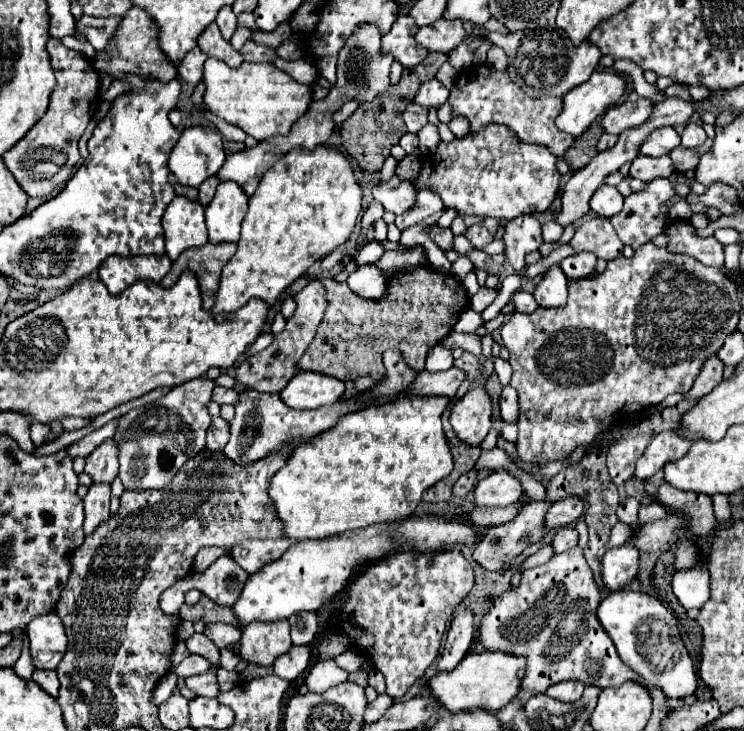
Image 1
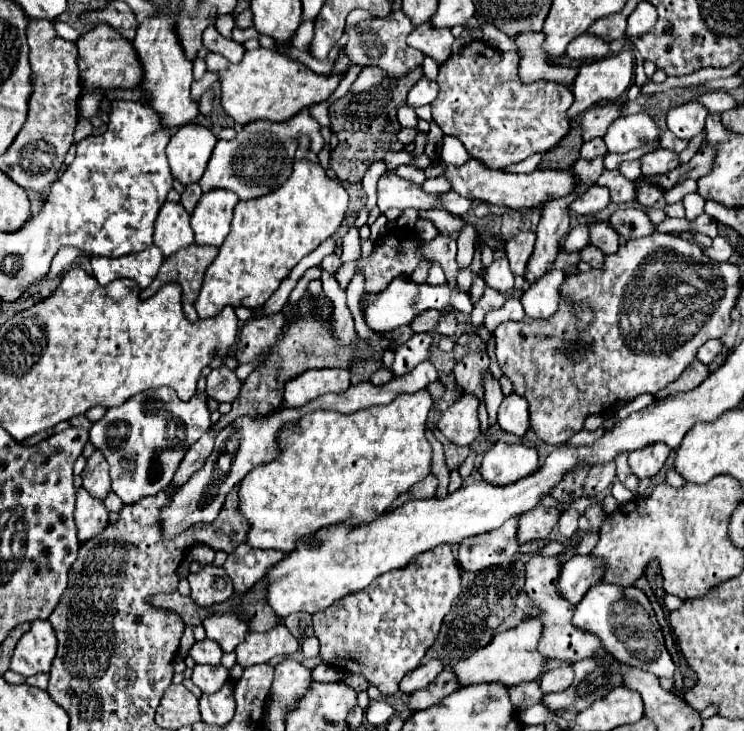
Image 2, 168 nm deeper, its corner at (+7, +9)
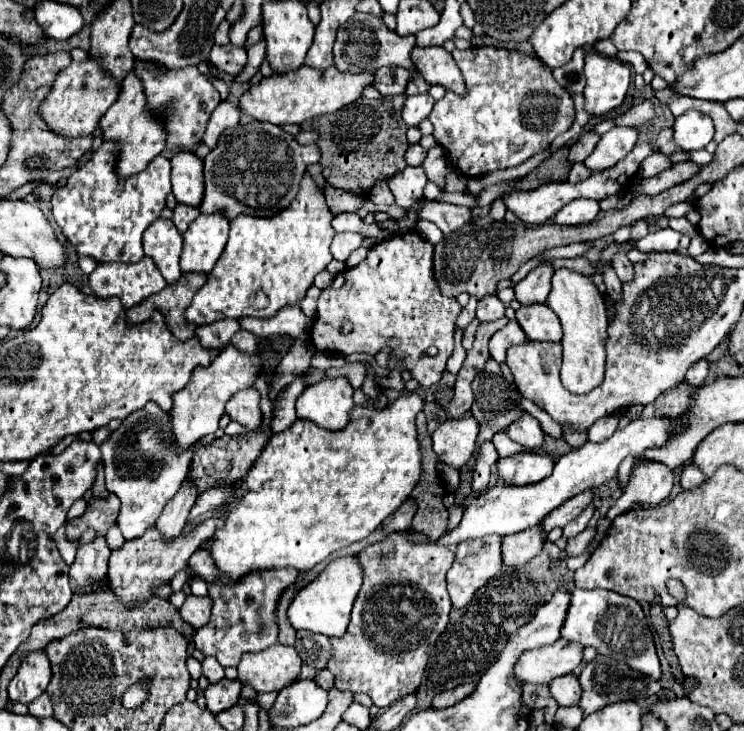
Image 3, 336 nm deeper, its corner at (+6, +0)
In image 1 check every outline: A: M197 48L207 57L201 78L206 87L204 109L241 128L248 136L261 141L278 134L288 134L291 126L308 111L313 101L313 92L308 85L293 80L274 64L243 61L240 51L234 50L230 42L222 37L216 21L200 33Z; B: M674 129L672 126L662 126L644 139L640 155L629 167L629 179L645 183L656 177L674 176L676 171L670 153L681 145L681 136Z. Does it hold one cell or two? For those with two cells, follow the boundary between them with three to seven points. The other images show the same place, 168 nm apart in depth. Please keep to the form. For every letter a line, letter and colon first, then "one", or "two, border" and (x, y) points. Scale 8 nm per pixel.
A: two, border (207, 57), (211, 56), (221, 59), (230, 67), (235, 67), (243, 61)
B: two, border (669, 154), (659, 156), (640, 155)

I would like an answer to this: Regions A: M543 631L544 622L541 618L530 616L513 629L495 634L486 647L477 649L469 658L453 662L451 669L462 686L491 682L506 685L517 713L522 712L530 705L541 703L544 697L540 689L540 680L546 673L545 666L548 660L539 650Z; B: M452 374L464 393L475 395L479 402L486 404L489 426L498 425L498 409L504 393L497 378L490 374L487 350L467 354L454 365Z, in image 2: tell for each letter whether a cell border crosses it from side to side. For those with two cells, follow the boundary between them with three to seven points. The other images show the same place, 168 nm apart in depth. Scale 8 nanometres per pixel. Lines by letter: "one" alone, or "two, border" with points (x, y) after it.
A: two, border (539, 682), (533, 680), (521, 681), (509, 688)
B: two, border (489, 374), (487, 373), (483, 377), (484, 401)

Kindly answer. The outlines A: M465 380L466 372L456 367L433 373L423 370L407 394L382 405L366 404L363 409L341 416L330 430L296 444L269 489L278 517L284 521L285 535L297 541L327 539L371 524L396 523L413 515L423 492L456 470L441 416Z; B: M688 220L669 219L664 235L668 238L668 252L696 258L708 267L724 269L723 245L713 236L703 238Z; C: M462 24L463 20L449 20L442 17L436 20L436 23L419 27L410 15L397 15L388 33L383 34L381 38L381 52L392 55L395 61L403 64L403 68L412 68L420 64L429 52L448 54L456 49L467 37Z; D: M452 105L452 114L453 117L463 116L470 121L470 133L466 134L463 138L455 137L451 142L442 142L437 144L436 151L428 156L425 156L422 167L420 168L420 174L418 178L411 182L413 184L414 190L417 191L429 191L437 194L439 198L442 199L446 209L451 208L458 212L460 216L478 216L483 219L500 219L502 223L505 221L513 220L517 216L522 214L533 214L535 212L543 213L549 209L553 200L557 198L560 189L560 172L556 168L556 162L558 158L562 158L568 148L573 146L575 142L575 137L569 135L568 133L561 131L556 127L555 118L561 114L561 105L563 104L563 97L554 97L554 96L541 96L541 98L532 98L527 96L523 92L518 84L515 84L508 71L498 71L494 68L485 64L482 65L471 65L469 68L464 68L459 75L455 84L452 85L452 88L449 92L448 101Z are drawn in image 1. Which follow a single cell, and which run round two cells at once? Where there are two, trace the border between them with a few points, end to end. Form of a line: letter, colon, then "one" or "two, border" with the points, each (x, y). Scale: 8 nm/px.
A: two, border (406, 394), (445, 395), (450, 398)
B: one
C: two, border (418, 26), (414, 34), (415, 41), (429, 51)
D: two, border (470, 133), (490, 121), (498, 121), (507, 125), (520, 140), (542, 143), (559, 157)

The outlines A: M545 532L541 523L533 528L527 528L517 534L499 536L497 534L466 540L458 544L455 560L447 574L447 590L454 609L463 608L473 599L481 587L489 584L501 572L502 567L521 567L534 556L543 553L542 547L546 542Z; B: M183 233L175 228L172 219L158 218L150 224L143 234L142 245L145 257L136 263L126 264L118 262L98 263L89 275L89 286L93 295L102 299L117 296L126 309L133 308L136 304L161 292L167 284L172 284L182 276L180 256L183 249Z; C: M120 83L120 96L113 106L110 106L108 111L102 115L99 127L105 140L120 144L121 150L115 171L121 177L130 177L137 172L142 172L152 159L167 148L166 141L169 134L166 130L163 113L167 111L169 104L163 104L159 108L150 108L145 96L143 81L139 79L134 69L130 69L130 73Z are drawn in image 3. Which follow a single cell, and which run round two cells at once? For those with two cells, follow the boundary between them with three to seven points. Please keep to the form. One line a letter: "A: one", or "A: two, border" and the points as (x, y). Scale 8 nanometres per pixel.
A: two, border (502, 536), (501, 560), (504, 565)
B: two, border (145, 257), (148, 256), (153, 261), (162, 278), (167, 283)
C: one

